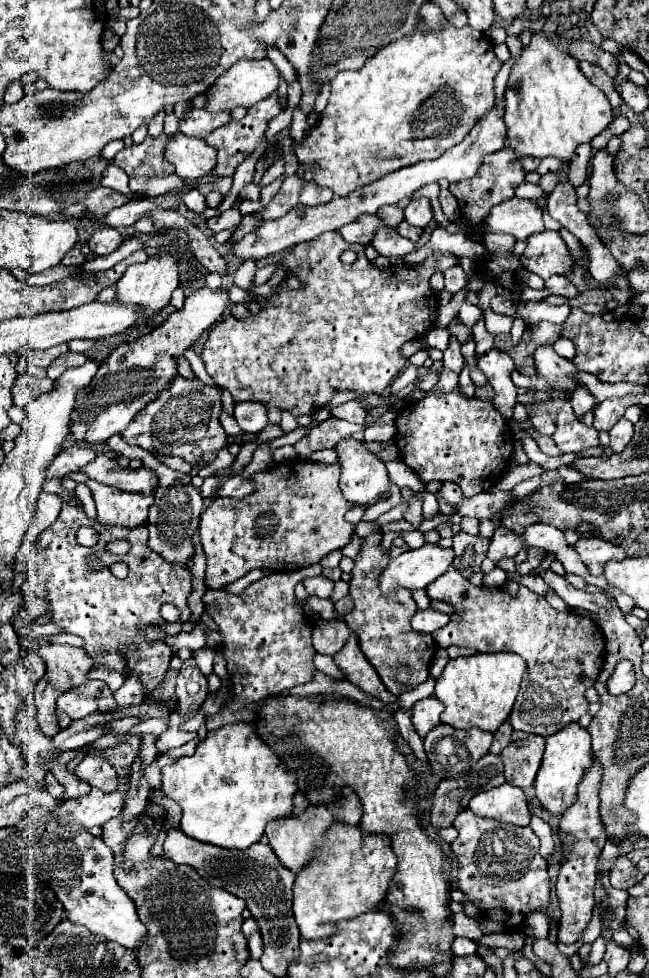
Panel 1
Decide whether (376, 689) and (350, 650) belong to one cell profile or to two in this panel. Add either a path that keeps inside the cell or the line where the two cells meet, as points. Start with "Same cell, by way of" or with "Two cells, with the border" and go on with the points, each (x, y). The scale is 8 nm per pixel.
Same cell, by way of (366, 676)

